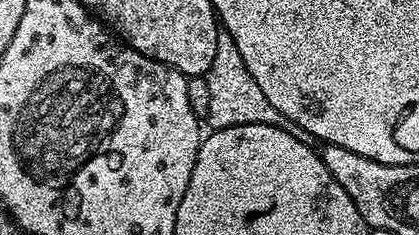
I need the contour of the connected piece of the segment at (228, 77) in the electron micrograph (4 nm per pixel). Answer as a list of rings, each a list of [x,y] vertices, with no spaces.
[[[220,30],[217,34],[217,50],[213,54],[213,66],[209,66],[206,78],[209,82],[209,114],[205,120],[211,123],[212,129],[246,124],[278,124],[281,130],[285,130],[285,134],[293,134],[293,138],[301,141],[308,139],[307,132],[301,126],[285,118],[281,110],[275,109],[269,103],[269,98],[265,98],[253,74],[249,74],[249,66],[245,66],[241,50],[237,50],[233,38],[225,31]]]

